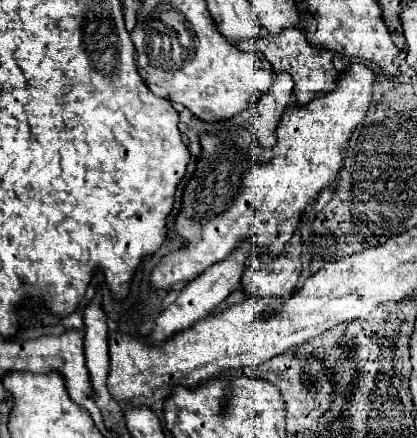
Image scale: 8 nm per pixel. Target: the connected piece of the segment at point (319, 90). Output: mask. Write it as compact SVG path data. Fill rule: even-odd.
M289 27L289 29L283 29L281 33L277 35L265 35L265 37L259 37L255 41L247 41L247 39L241 39L239 41L241 45L237 45L239 49L243 51L259 51L265 55L265 59L273 65L275 71L289 71L293 81L295 81L295 97L297 97L297 103L299 105L305 105L309 103L311 99L315 97L323 97L327 93L331 93L331 89L335 89L335 77L337 77L337 69L333 67L331 59L333 59L333 53L323 49L323 47L313 47L307 39L305 39L305 33L303 29L299 27Z

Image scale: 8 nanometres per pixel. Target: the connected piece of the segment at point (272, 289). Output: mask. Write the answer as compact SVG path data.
M281 254L269 265L262 262L259 257L252 257L247 263L249 264L244 270L241 282L244 292L249 297L269 299L269 301L273 301L273 305L277 305L283 297L289 297L295 291L297 279L302 270L300 257L288 257Z

